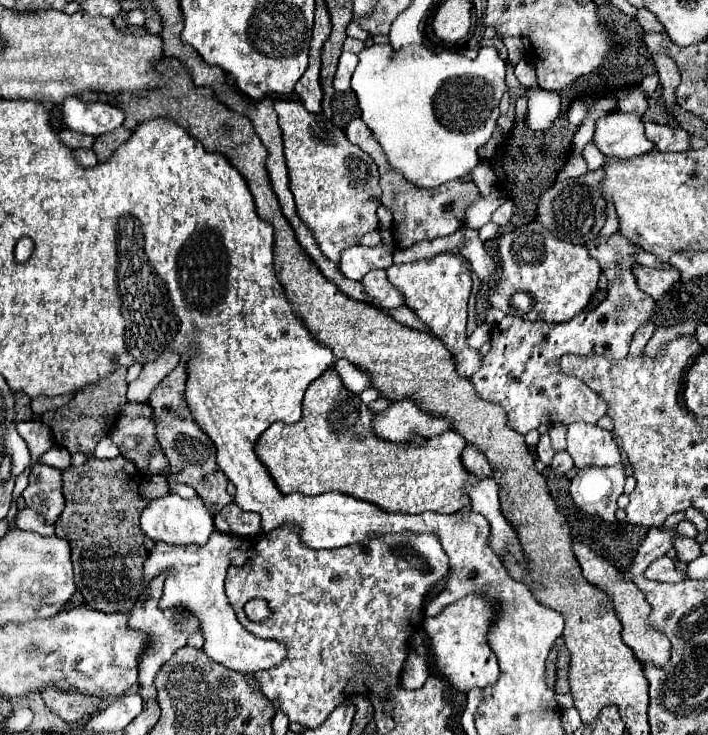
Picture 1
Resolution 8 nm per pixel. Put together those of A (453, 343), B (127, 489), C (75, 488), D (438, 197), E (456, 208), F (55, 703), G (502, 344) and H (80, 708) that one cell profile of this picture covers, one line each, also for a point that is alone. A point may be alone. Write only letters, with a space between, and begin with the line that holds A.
A
B C
D E
F H
G

